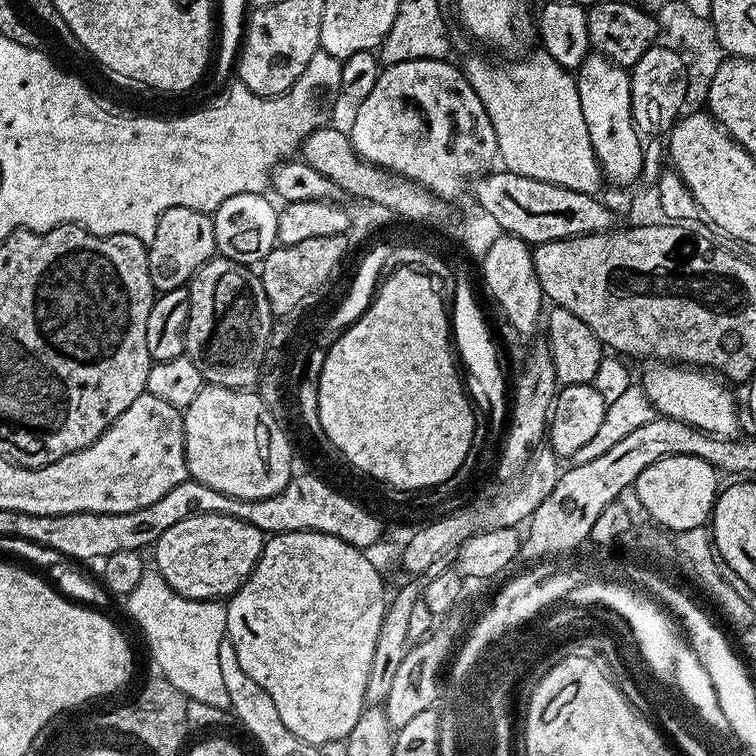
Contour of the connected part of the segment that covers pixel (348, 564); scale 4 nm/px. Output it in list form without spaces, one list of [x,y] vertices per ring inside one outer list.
[[[321,532],[269,535],[246,582],[227,601],[226,639],[238,654],[238,666],[270,694],[286,730],[302,742],[325,744],[347,740],[354,722],[364,713],[367,679],[386,607],[384,580],[368,561],[367,551]]]

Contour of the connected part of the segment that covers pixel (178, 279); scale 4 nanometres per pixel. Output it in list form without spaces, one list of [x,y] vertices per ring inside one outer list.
[[[186,206],[167,208],[158,218],[156,233],[147,250],[150,282],[157,293],[185,287],[197,270],[217,255],[211,215]]]

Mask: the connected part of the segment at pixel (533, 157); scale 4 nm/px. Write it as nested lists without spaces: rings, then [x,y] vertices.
[[[536,51],[528,54],[533,56],[504,62],[508,64],[495,64],[480,56],[472,56],[462,64],[464,75],[474,86],[474,94],[482,98],[482,106],[490,114],[499,163],[507,171],[526,178],[538,178],[579,192],[599,193],[600,183],[603,185],[606,177],[594,154],[586,118],[582,118],[575,75],[558,66],[548,52]]]

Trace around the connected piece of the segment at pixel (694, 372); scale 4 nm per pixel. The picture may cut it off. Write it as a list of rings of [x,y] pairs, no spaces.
[[[652,362],[644,372],[642,387],[655,411],[678,422],[686,422],[712,436],[735,437],[740,428],[742,412],[736,409],[736,396],[717,373],[675,362]]]

